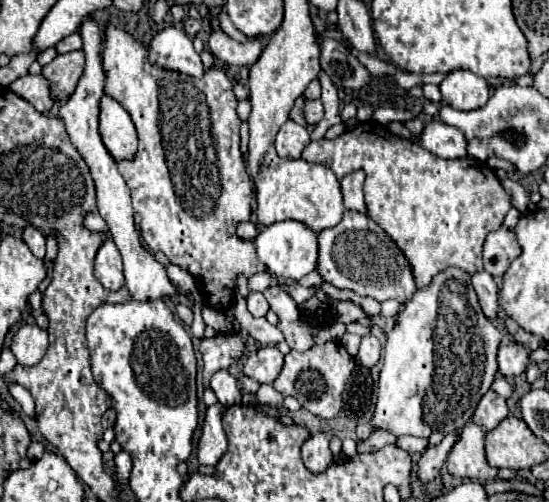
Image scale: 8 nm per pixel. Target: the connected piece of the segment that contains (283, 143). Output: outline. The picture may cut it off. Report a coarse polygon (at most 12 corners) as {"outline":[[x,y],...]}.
{"outline":[[292,119],[276,135],[278,157],[300,159],[308,131]]}

